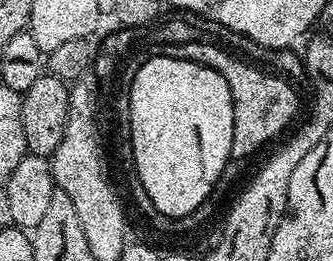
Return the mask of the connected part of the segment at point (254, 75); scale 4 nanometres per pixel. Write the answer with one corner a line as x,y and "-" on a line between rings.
189,40
186,44
174,42
164,55
207,66
218,72
223,82
227,82
233,103
231,150
234,157
249,156
252,152
259,151
268,140
275,139
292,122
293,115
297,112
297,92
293,89
296,87
284,76
278,76
240,55
232,56
231,53
224,52
229,50
221,48
216,48
213,44
204,44
201,40

